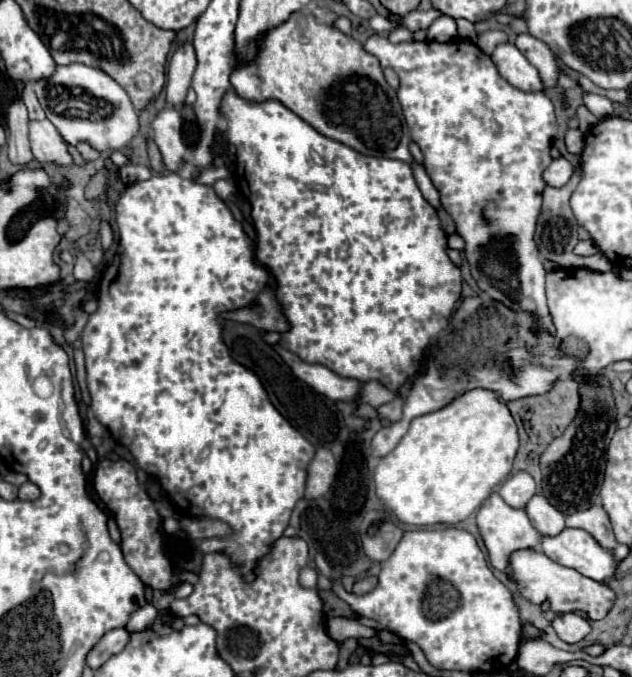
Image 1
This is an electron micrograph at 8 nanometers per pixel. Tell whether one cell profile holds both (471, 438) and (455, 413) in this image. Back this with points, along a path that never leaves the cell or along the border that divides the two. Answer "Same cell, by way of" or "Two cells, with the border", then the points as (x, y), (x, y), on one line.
Same cell, by way of (459, 429)

